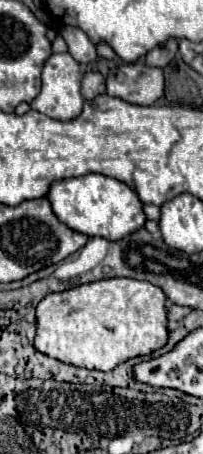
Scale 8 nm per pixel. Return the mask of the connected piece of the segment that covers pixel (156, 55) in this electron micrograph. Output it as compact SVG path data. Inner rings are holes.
M169 39L167 43L151 49L145 57L147 65L153 65L153 67L165 67L177 53L177 41L175 39Z

